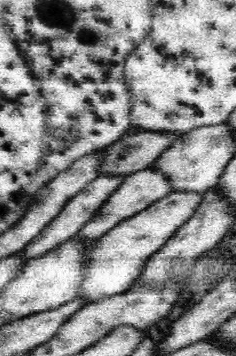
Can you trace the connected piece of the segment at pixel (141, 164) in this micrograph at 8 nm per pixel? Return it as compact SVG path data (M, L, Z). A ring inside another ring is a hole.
M146 131L122 136L105 149L99 175L132 175L151 167L182 133Z

